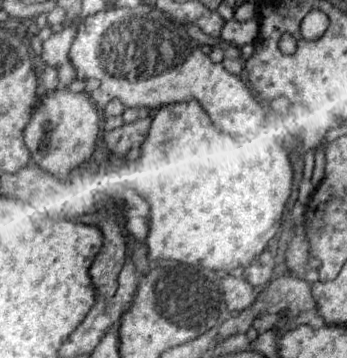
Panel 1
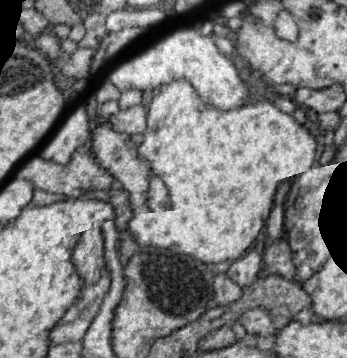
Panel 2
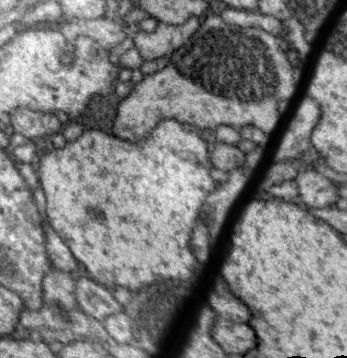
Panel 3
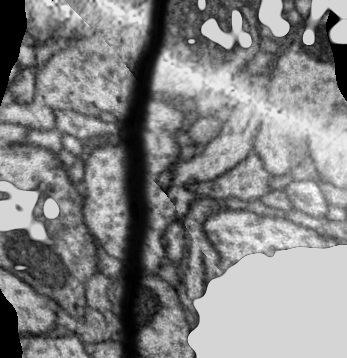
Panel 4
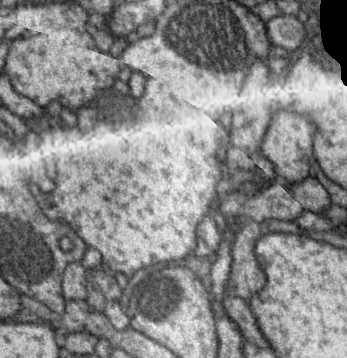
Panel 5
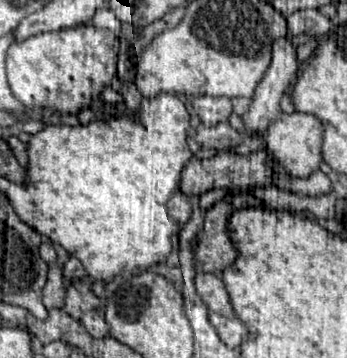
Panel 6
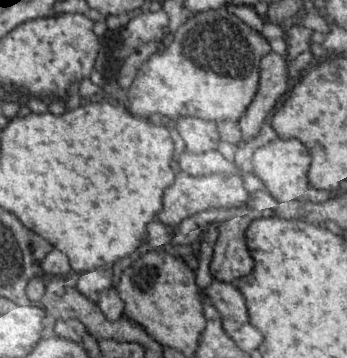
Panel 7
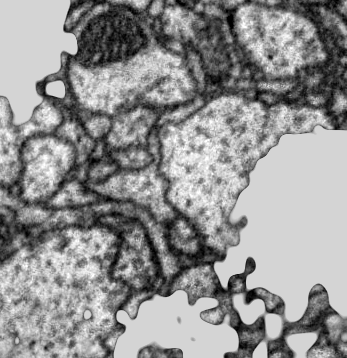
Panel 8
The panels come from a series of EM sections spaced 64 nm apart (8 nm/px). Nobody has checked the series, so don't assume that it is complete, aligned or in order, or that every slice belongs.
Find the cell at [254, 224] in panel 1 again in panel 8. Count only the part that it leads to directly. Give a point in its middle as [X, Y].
[242, 172]

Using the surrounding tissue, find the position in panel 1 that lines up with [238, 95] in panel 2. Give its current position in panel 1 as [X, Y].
[245, 114]

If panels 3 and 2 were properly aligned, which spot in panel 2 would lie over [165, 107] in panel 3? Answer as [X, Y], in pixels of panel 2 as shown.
[183, 66]

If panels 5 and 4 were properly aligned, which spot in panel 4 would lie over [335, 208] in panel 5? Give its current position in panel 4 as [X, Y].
[326, 206]

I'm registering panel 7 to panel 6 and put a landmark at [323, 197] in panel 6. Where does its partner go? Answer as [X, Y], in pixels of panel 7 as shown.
[342, 206]

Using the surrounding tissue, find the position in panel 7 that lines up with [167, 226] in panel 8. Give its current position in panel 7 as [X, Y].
[162, 233]

